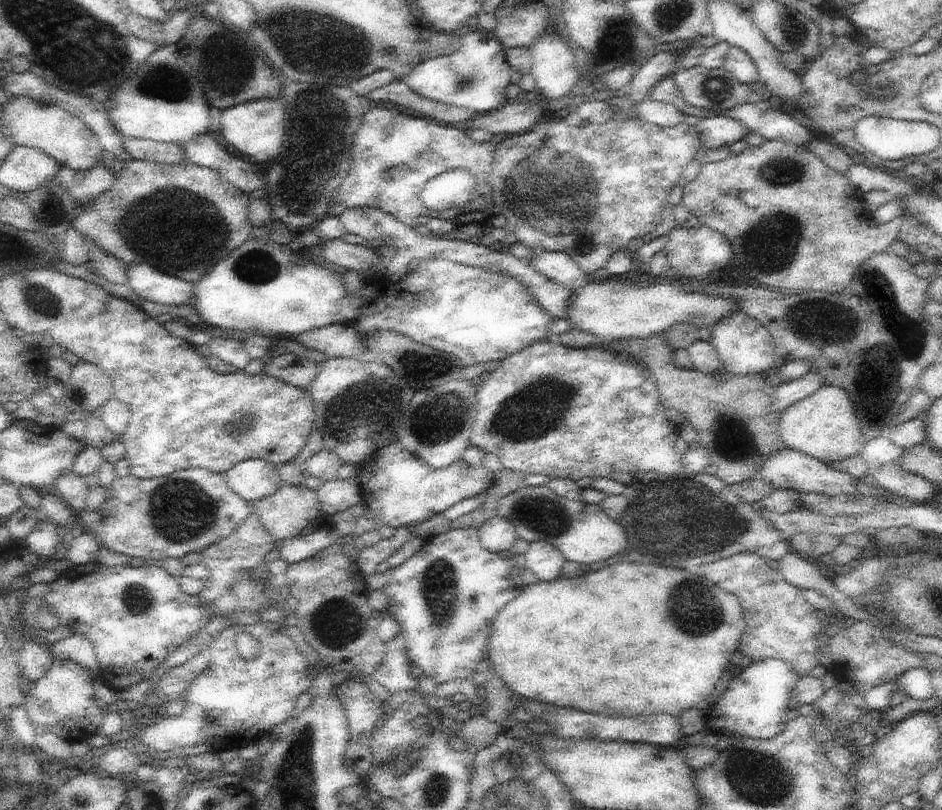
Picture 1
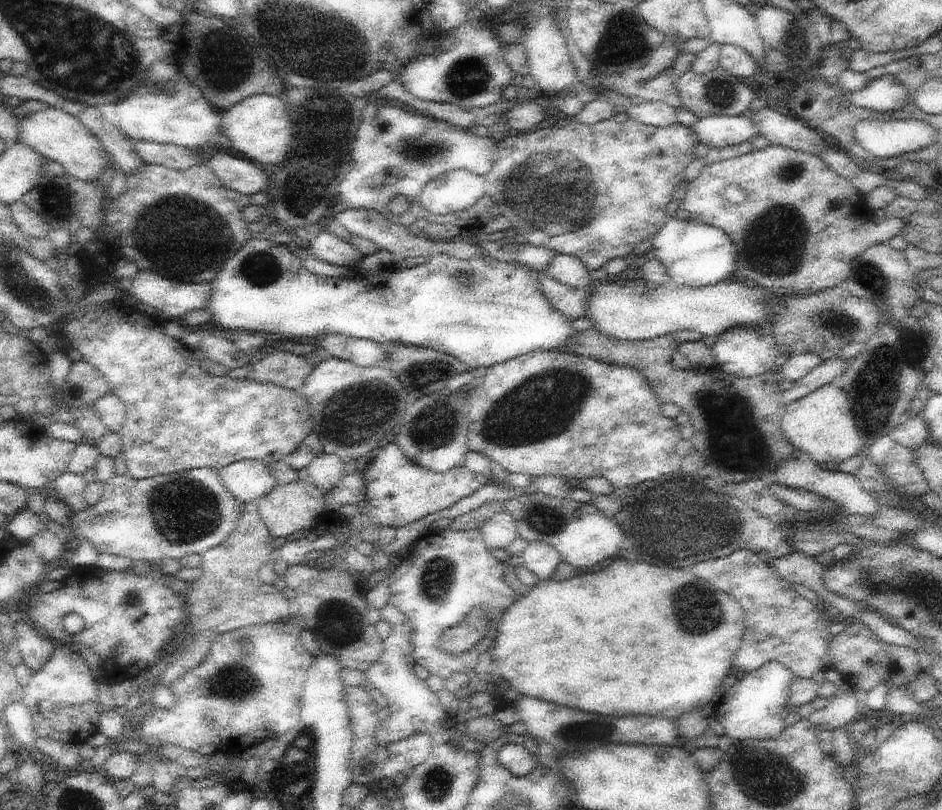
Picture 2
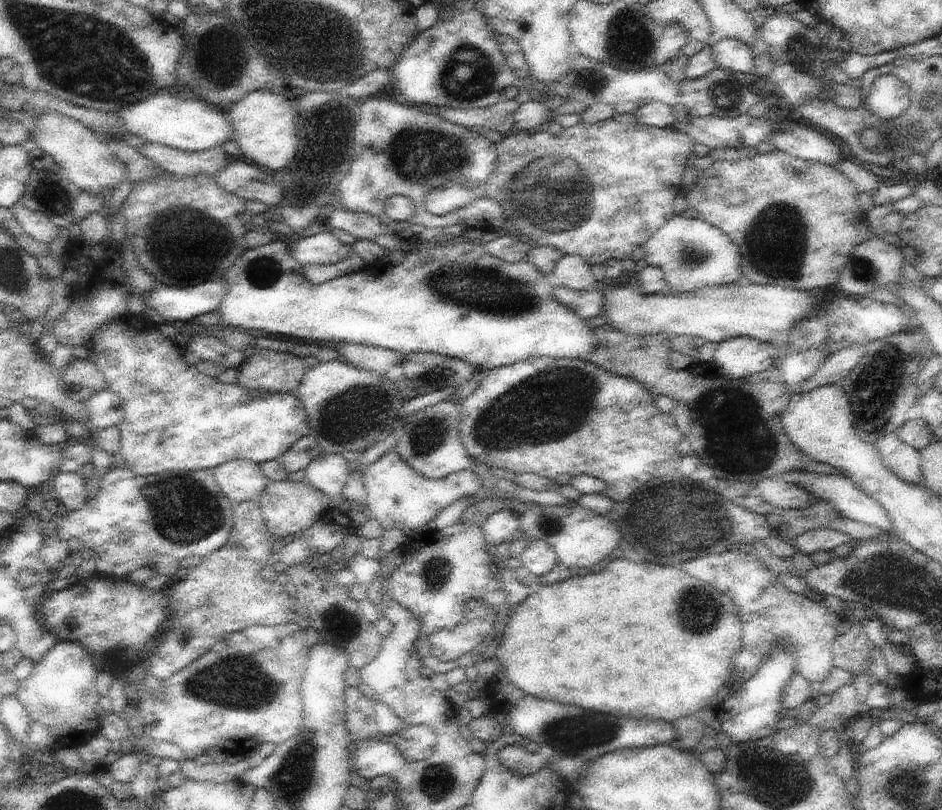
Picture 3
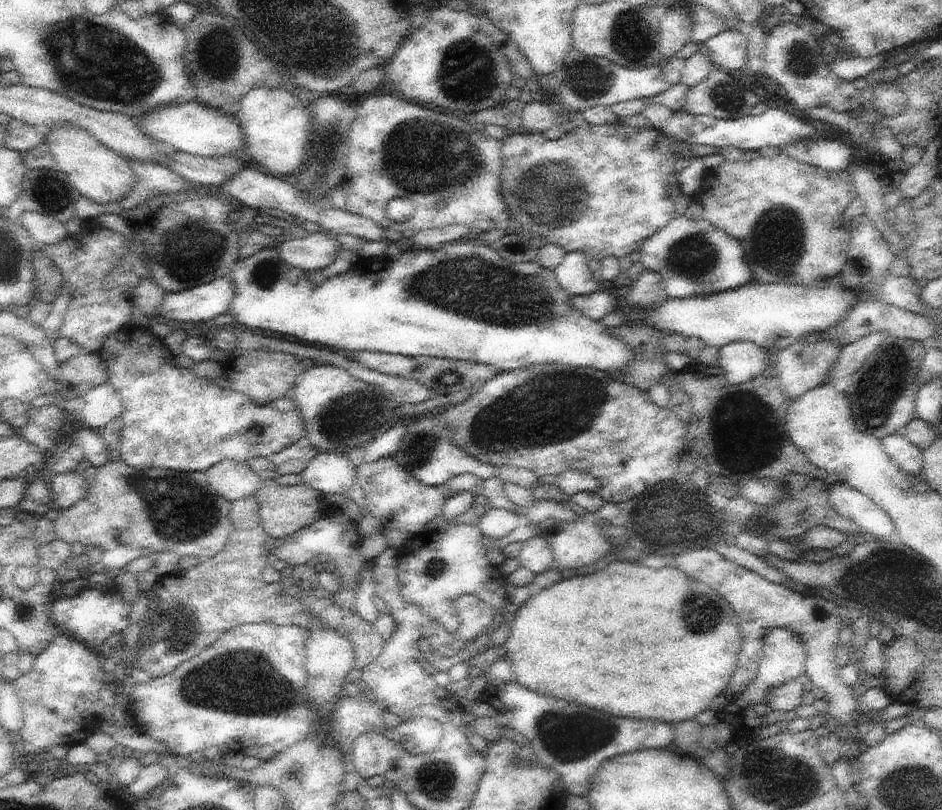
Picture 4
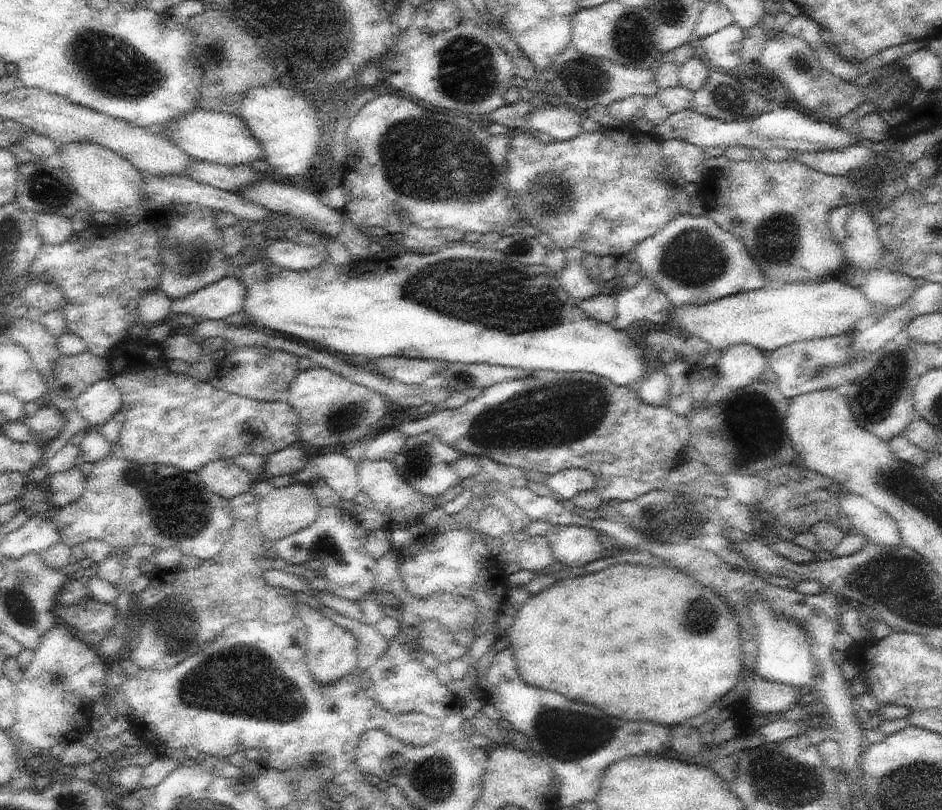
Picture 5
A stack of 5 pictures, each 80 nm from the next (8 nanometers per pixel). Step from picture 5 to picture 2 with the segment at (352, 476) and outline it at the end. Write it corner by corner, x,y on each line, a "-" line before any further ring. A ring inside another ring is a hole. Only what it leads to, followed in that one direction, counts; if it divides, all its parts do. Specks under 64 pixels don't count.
326,451
318,454
308,463
307,474
314,479
316,486
322,491
333,488
346,475
340,457

